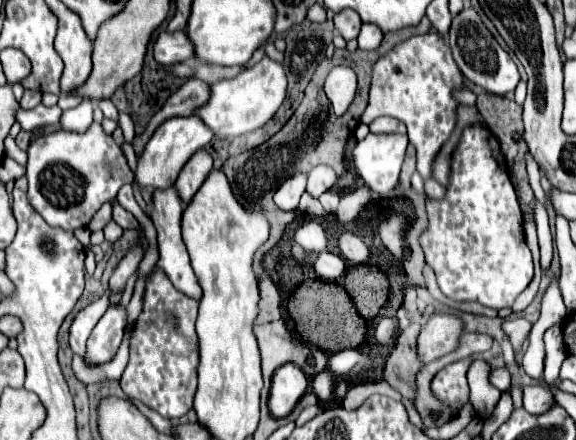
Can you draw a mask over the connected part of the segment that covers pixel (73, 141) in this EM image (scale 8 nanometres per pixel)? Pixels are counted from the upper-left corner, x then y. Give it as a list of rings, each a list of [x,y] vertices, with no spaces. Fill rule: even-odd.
[[[92,123],[84,133],[60,129],[48,135],[38,135],[30,141],[26,169],[32,207],[48,225],[66,231],[86,227],[102,203],[112,201],[118,189],[134,179],[122,149],[114,143],[112,135],[104,133],[100,123]]]

